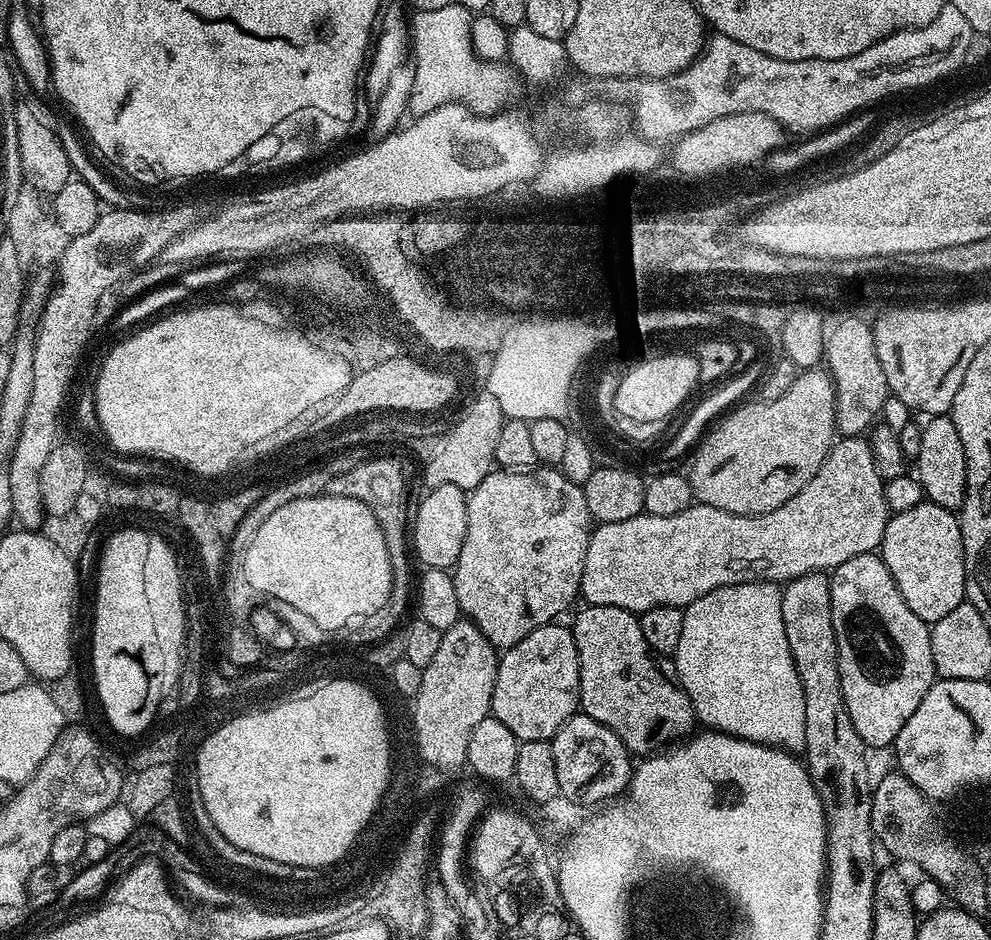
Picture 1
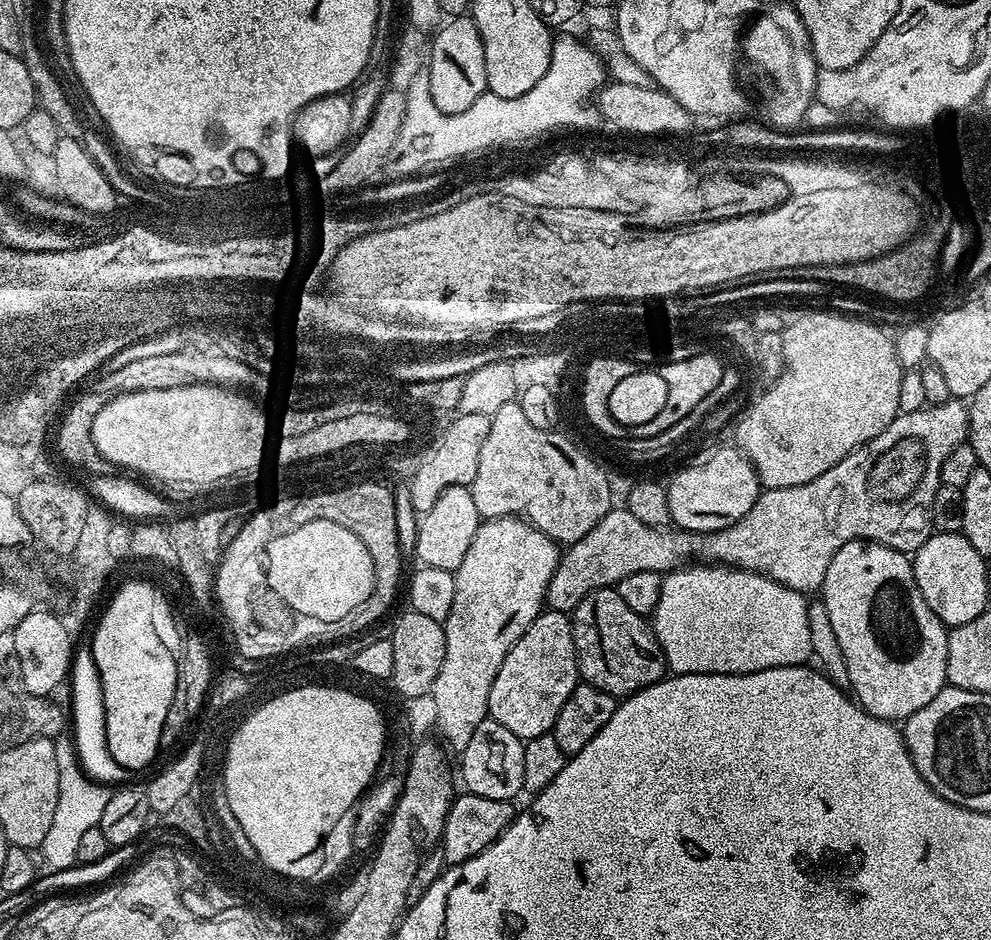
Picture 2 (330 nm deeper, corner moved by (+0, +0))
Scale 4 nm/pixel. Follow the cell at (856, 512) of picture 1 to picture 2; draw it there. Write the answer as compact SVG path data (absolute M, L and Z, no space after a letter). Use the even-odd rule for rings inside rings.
M951 398L943 404L925 406L917 412L900 412L890 426L882 430L882 434L842 458L838 466L830 466L826 474L818 474L814 482L761 491L754 506L750 506L741 520L735 520L717 532L685 532L668 526L653 526L638 522L627 507L613 507L592 527L590 534L563 549L560 563L548 583L547 607L553 612L571 614L586 594L595 588L614 586L626 578L626 574L638 574L642 570L667 574L693 562L759 572L782 586L812 594L815 588L816 591L823 589L830 558L834 558L836 551L851 540L873 540L876 544L885 544L887 548L914 554L933 535L932 503L934 494L941 486L942 462L954 448L968 439L968 409L969 405L963 399Z

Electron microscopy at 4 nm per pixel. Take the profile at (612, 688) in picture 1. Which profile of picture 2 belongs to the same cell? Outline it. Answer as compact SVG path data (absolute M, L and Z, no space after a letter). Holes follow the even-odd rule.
M615 587L595 588L593 592L586 594L571 612L570 619L576 647L576 665L580 668L580 680L583 683L592 684L611 696L627 698L633 692L641 692L643 688L649 688L665 679L664 651L660 649L655 631L645 617L634 614L634 610L630 610L630 606L626 606L626 602L618 598Z

